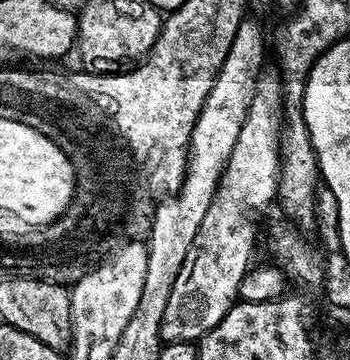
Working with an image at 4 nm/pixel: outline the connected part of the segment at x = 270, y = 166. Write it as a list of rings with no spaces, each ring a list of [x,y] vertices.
[[[261,75],[260,81],[256,83],[254,102],[250,102],[246,122],[242,122],[238,142],[234,142],[234,150],[220,176],[220,185],[216,187],[216,193],[210,202],[210,210],[206,210],[206,218],[202,218],[202,226],[198,226],[198,234],[194,234],[194,242],[186,254],[186,262],[182,262],[178,278],[174,278],[174,290],[170,290],[170,299],[166,302],[166,314],[162,314],[160,334],[165,341],[203,340],[204,335],[214,330],[214,326],[218,326],[218,322],[222,322],[222,318],[226,318],[226,314],[237,303],[240,295],[239,284],[253,263],[251,260],[252,247],[256,244],[256,215],[271,200],[273,203],[277,199],[280,187],[280,134],[284,112],[282,84],[275,75],[274,77],[268,75]]]

